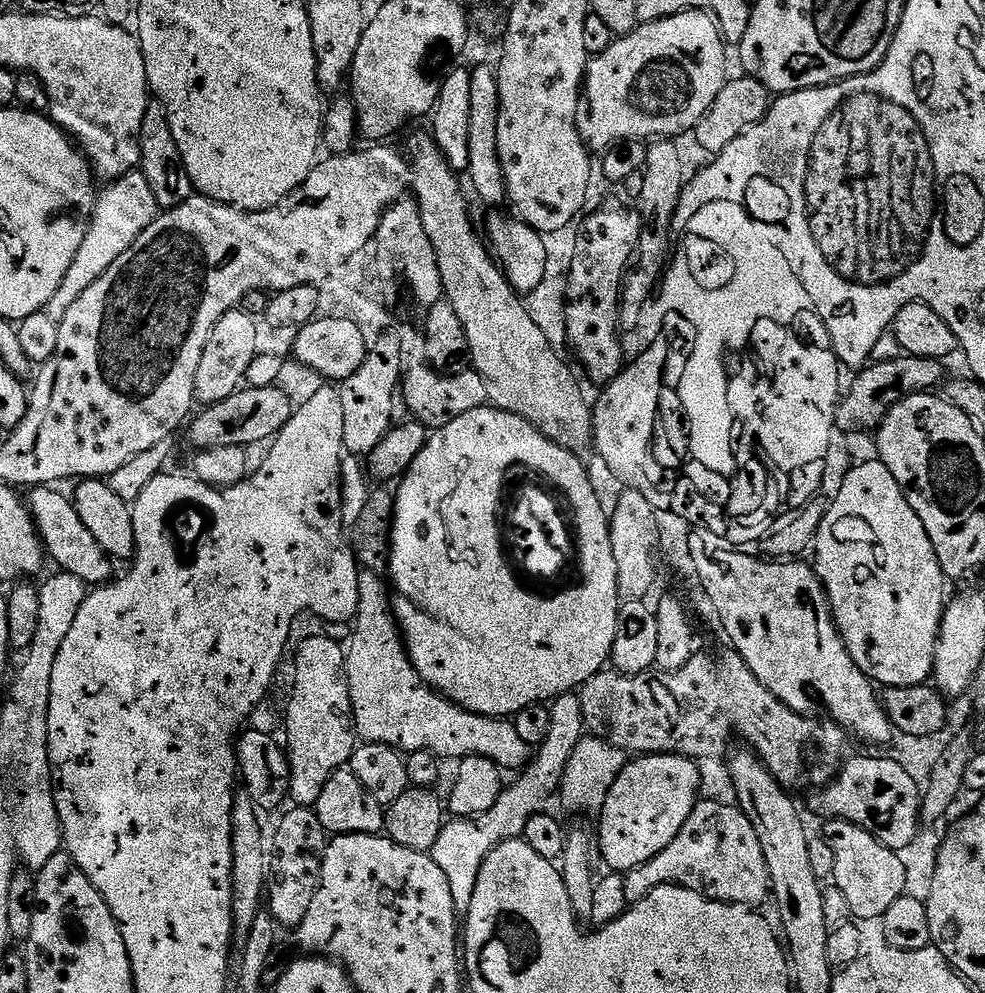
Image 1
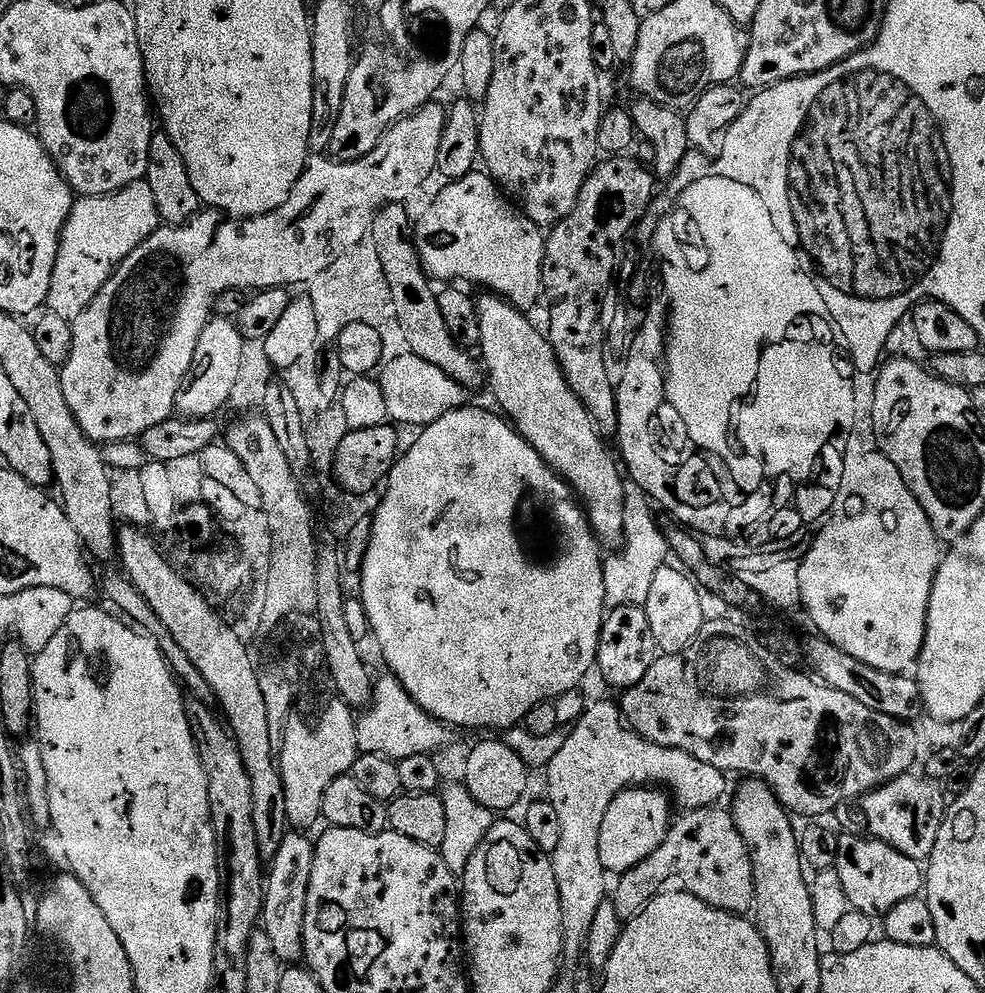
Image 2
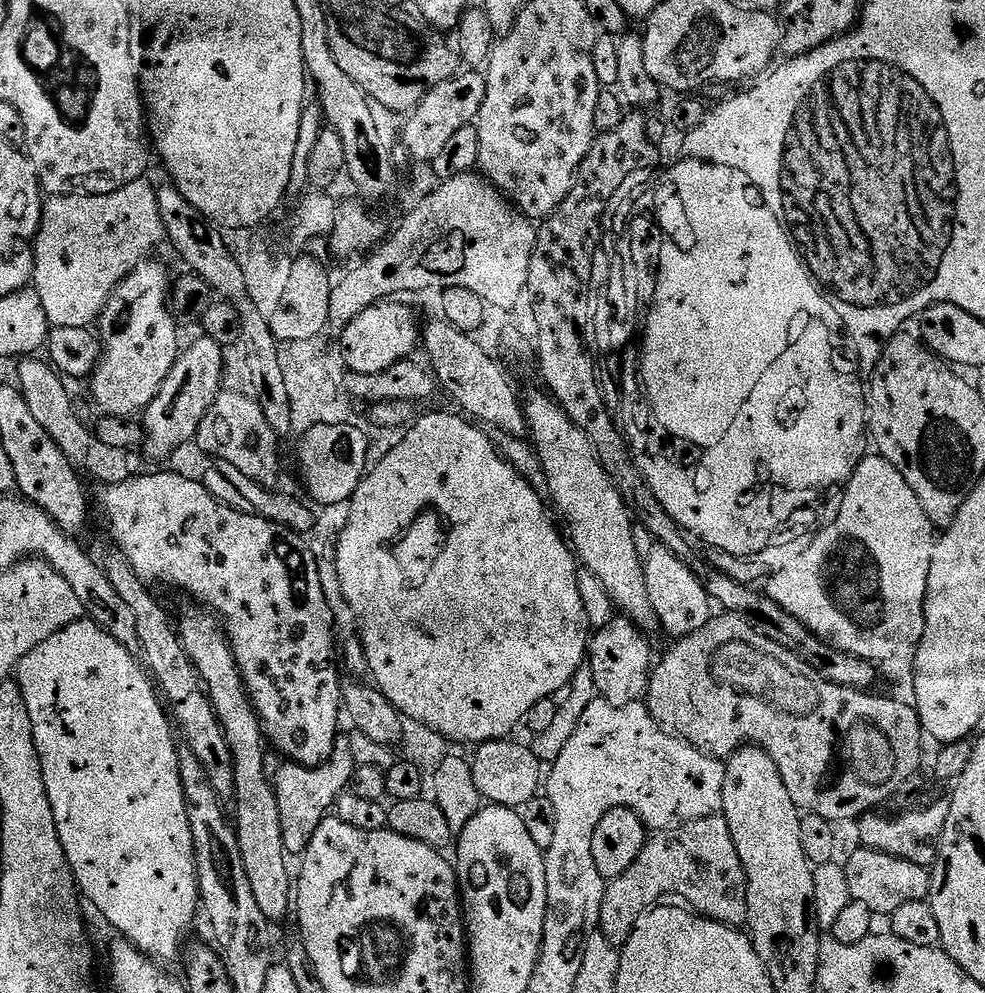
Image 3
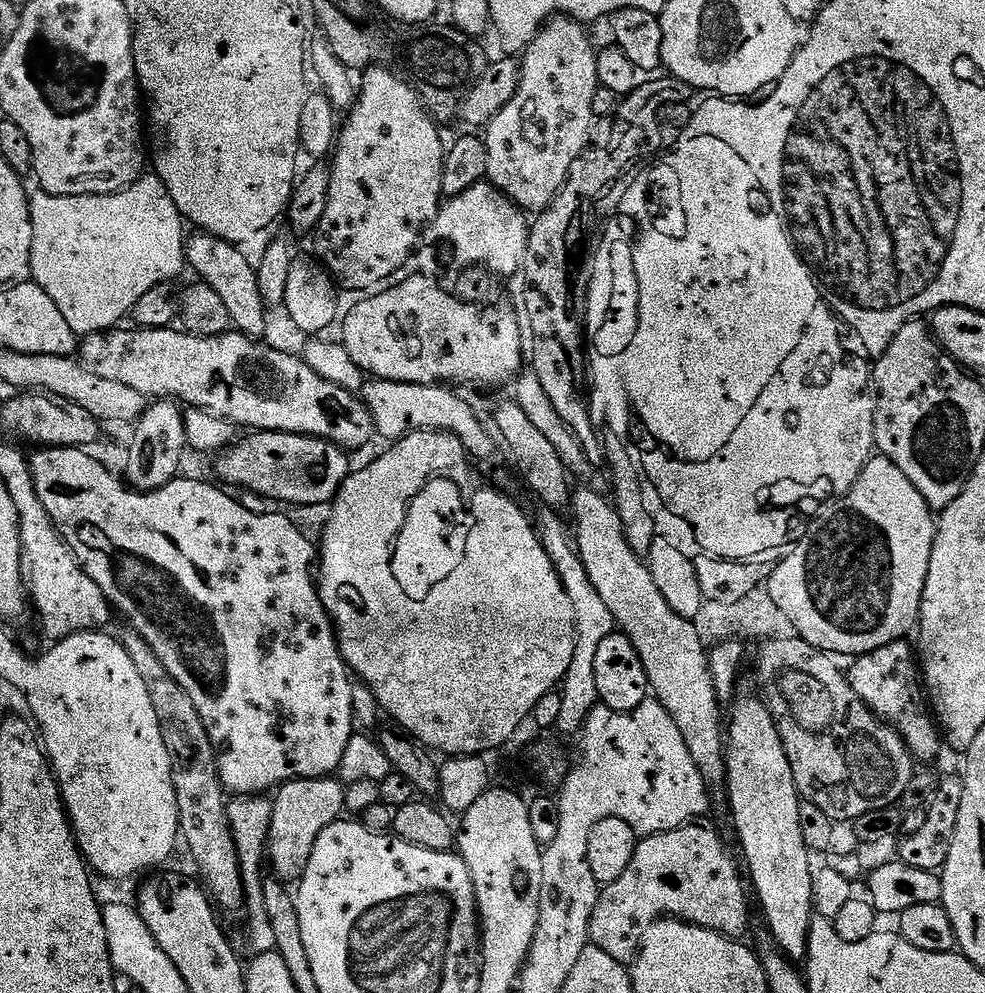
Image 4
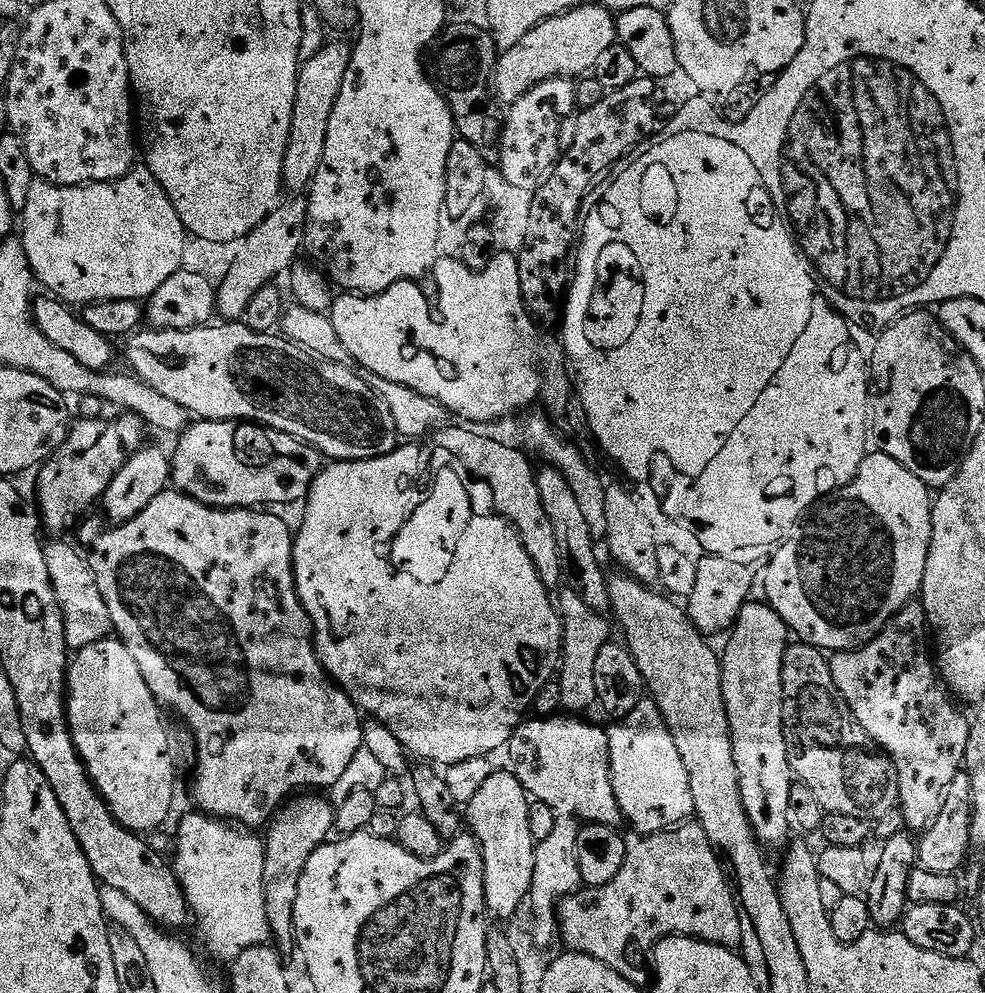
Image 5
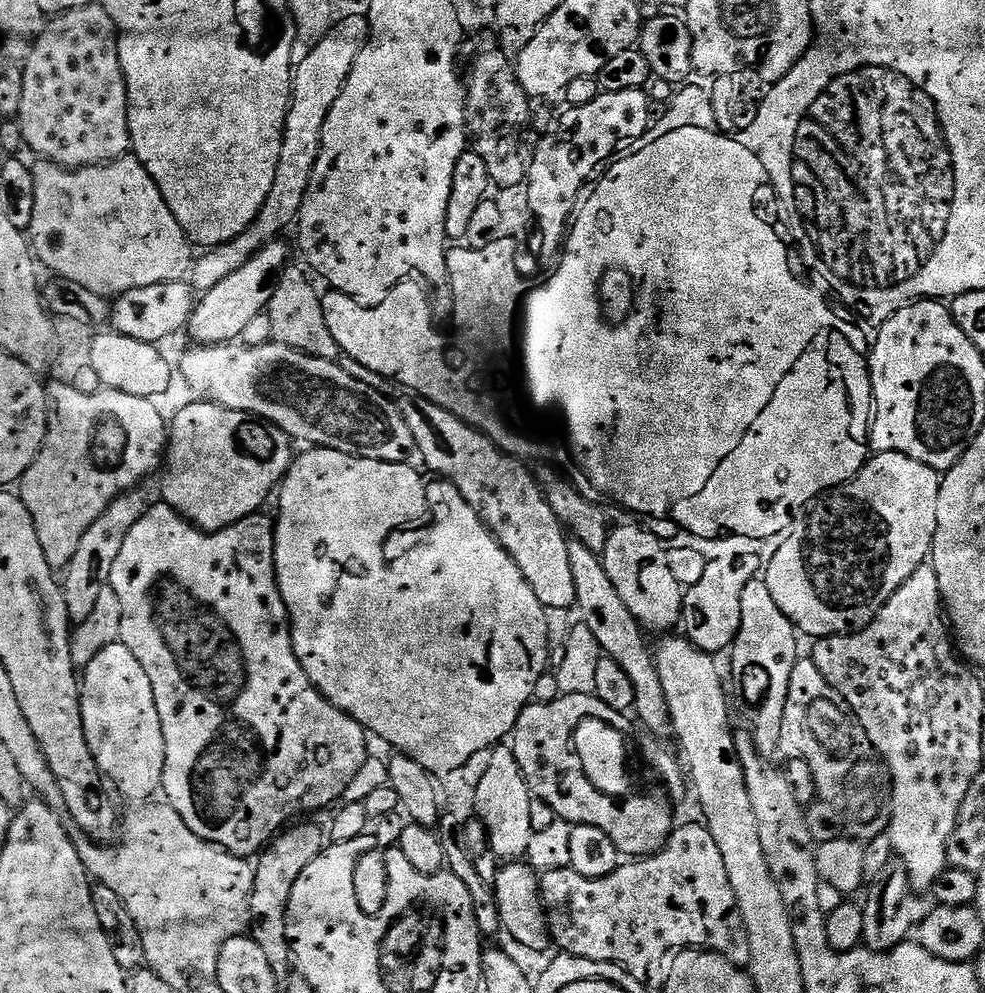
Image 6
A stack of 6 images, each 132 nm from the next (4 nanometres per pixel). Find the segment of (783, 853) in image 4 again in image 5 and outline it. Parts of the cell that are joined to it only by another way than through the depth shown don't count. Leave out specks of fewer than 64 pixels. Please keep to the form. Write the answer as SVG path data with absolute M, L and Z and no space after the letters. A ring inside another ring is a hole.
M749 603L738 614L728 638L724 652L722 648L720 673L734 746L734 766L738 766L738 786L742 790L742 806L746 806L746 814L761 845L784 846L790 840L787 814L794 783L784 733L782 682L784 651L790 643L790 629L784 618L770 606Z

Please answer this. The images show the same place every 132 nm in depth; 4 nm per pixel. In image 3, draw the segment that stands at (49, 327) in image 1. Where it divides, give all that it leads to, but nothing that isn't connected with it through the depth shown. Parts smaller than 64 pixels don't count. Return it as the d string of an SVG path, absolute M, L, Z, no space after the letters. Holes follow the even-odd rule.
M145 178L143 180L135 180L130 182L130 186L122 186L122 190L114 190L110 194L102 194L101 196L48 196L44 201L44 213L40 219L40 228L36 231L36 242L34 251L36 254L36 271L34 273L34 290L42 298L42 304L46 309L46 316L49 325L52 329L48 333L46 356L53 368L60 373L61 376L67 378L69 381L80 380L91 377L92 373L96 371L100 365L100 354L102 345L100 343L99 335L95 331L92 332L88 327L95 325L99 321L100 314L104 307L108 304L108 299L112 297L112 291L124 281L130 273L134 271L145 260L153 255L152 252L160 243L165 243L166 233L164 231L162 216L159 213L157 185L152 185L151 179Z

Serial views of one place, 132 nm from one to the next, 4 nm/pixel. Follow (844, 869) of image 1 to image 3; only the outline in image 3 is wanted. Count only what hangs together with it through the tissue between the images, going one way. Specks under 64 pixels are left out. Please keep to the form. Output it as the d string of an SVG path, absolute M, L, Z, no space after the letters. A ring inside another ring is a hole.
M861 846L844 869L846 882L850 882L852 899L862 902L862 906L870 906L877 917L891 917L892 912L898 910L898 906L906 906L906 902L927 900L928 891L932 889L929 869L885 852L875 852L873 848Z

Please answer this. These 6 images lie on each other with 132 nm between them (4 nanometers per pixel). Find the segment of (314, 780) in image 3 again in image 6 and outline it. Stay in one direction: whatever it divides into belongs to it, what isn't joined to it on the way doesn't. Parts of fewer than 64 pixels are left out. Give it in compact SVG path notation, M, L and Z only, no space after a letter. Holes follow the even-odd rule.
M304 822L285 827L276 839L259 853L254 864L253 892L249 900L250 935L265 952L270 966L277 974L284 974L284 971L291 969L294 964L286 934L286 910L290 902L290 890L294 890L294 882L298 882L298 874L302 874L302 870L306 870L306 866L310 866L310 862L314 862L314 858L318 858L318 854L326 847L325 829L323 832L316 824L300 823Z

